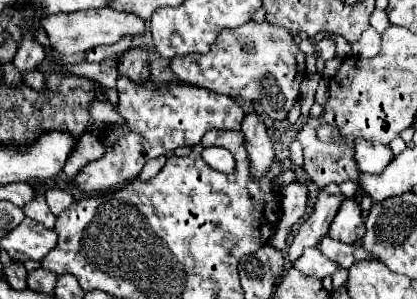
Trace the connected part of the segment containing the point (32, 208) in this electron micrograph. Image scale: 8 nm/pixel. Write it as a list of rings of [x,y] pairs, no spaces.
[[[37,187],[37,193],[39,193],[37,199],[33,199],[31,203],[27,203],[27,205],[23,207],[23,211],[25,211],[27,217],[31,217],[31,219],[43,223],[47,229],[53,229],[53,225],[55,225],[55,215],[49,211],[49,207],[47,207],[47,203],[45,203],[43,187]]]

